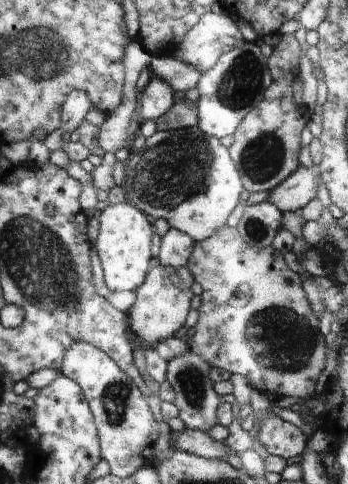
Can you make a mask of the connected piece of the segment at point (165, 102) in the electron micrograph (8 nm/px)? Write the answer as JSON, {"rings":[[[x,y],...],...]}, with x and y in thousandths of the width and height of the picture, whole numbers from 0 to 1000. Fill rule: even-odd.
{"rings":[[[448,161],[425,174],[414,186],[414,198],[402,207],[402,252],[420,248],[460,248],[471,236],[483,236],[500,219],[500,190],[489,174]]]}

